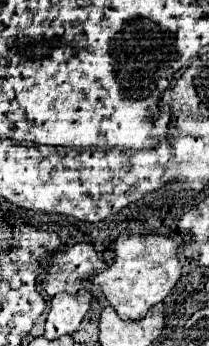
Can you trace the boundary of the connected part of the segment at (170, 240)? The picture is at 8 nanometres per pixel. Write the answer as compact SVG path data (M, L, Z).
M122 234L116 244L114 244L114 264L98 274L94 274L90 280L102 286L104 296L108 302L114 306L118 316L122 320L138 320L144 318L146 312L162 302L168 292L174 288L182 274L182 266L178 260L178 248L184 244L190 237L188 235L170 235L162 234Z

